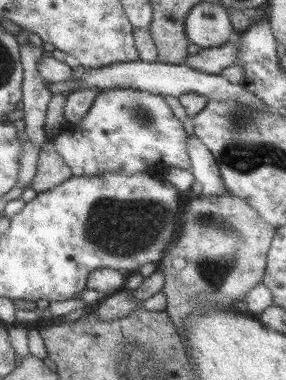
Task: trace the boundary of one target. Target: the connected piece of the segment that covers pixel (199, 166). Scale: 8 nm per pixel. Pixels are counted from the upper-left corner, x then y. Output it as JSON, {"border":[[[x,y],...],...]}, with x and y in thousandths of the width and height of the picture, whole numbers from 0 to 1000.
{"border":[[[678,355],[654,366],[654,405],[675,476],[699,487],[699,516],[783,513],[787,487],[769,466],[762,429],[734,395]]]}

